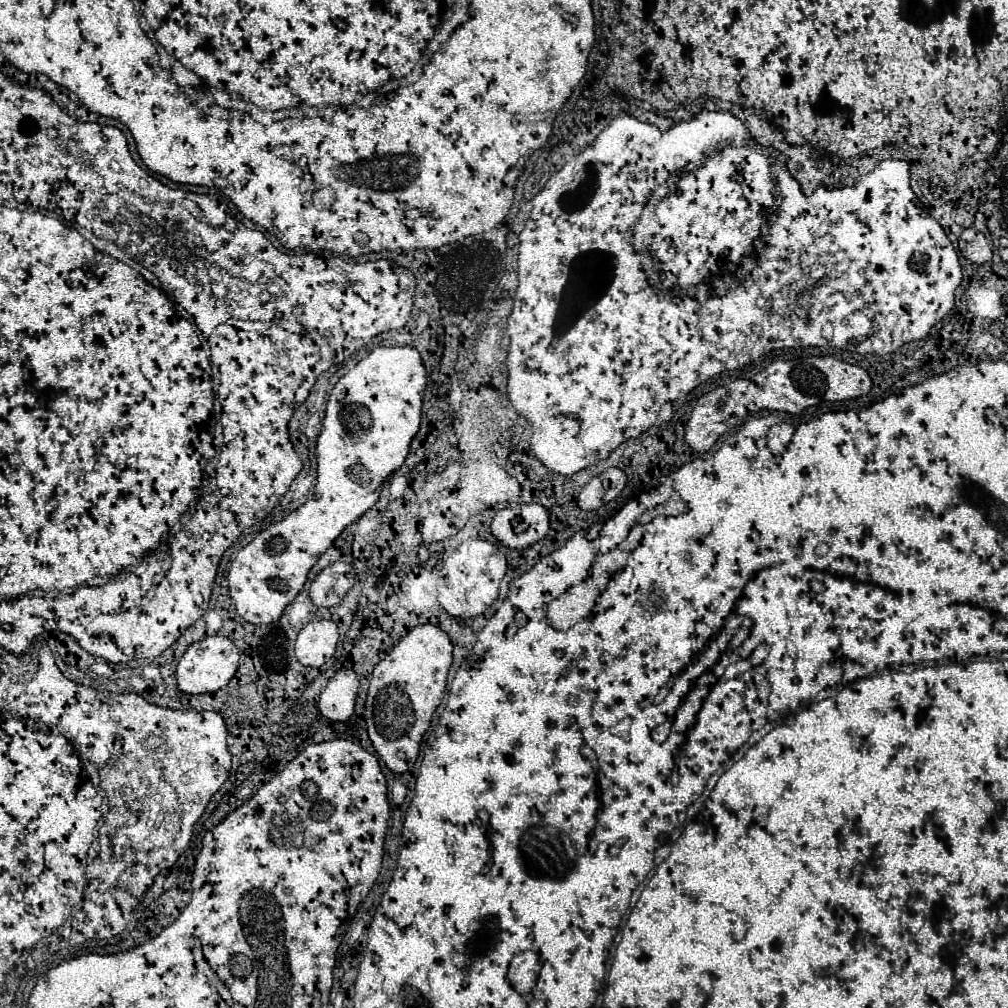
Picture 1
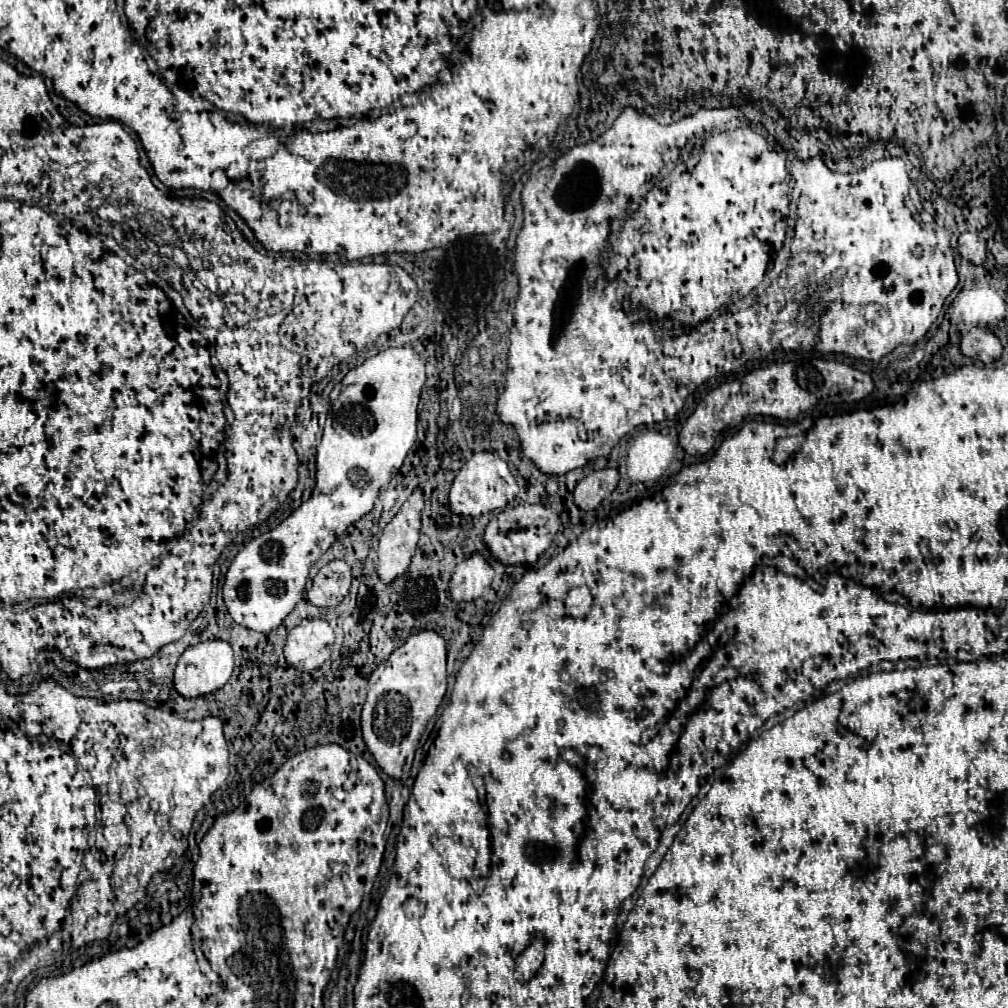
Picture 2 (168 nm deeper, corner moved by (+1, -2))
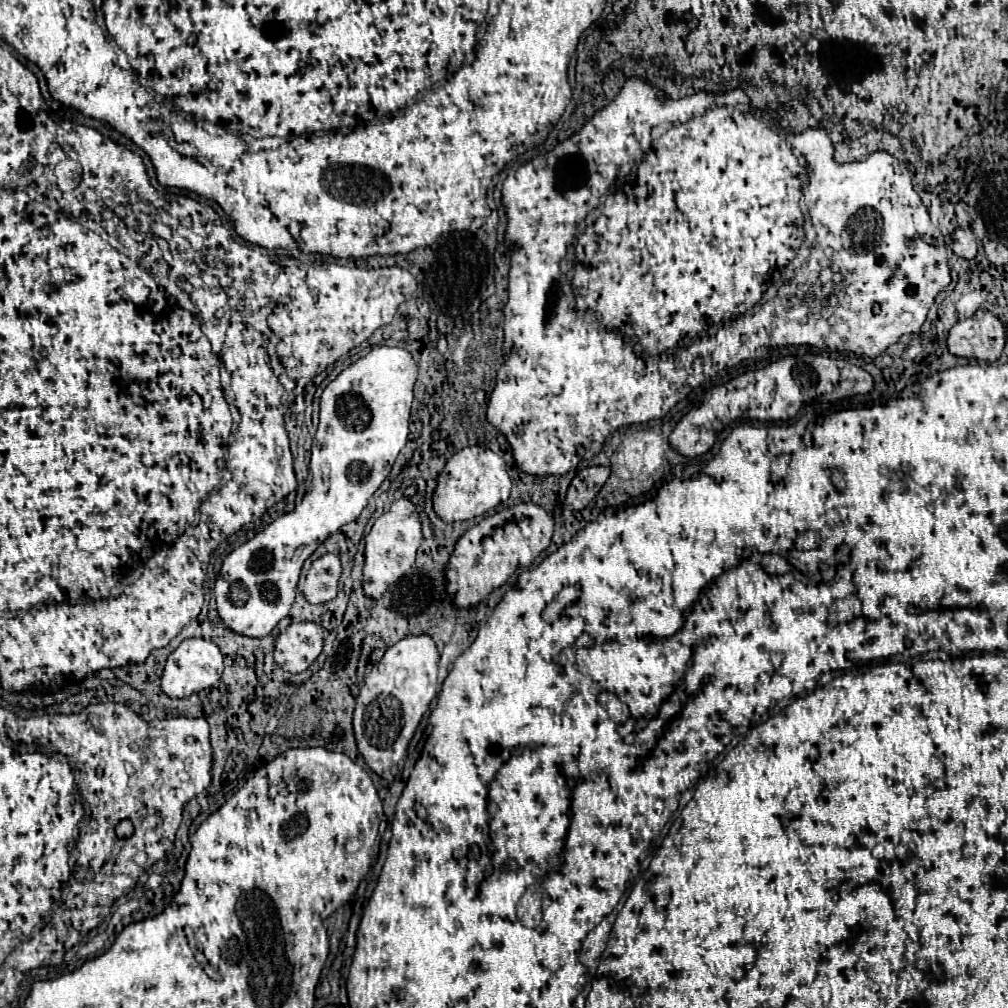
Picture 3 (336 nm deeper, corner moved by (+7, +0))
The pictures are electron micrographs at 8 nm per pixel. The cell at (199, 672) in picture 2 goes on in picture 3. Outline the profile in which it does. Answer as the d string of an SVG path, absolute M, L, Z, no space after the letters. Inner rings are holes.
M184 639L180 647L170 653L164 673L162 673L162 691L168 697L190 697L194 693L200 693L208 687L212 687L224 671L222 653L216 643L208 639Z

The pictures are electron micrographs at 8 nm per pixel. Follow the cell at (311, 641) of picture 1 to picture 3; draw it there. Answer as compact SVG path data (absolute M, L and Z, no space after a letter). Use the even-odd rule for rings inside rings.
M312 621L288 625L274 647L274 661L290 673L306 671L322 653L322 627Z

